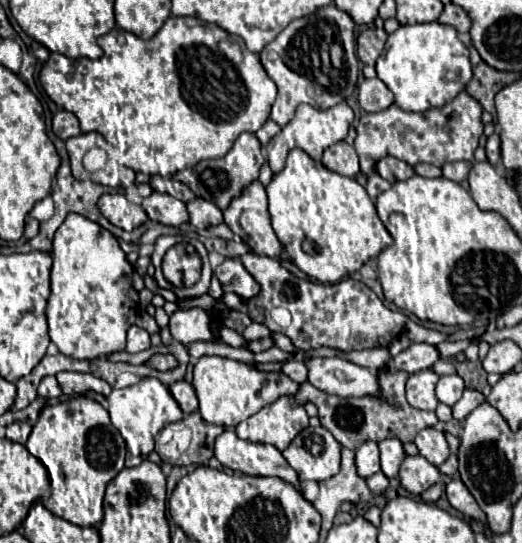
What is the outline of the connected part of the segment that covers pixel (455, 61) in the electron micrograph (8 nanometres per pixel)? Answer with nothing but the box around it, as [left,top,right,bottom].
[377,22,471,112]

